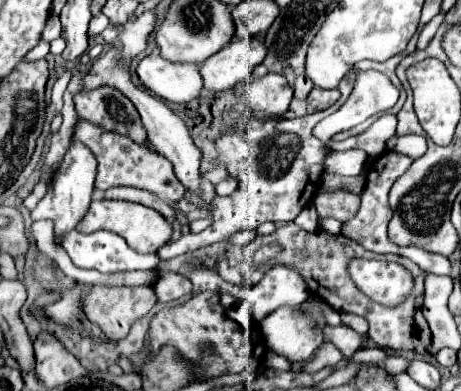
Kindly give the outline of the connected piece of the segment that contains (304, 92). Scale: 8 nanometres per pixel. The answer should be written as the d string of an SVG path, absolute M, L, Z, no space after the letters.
M304 76L296 78L296 82L294 82L294 98L296 100L304 100L310 94L312 88L314 88L314 84L308 78L304 78Z

